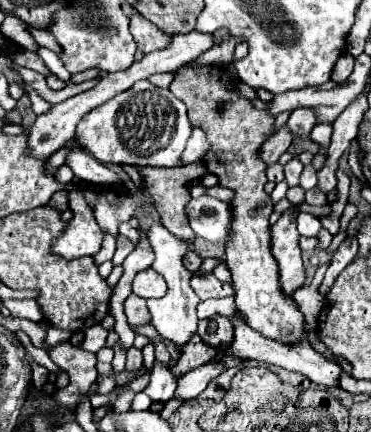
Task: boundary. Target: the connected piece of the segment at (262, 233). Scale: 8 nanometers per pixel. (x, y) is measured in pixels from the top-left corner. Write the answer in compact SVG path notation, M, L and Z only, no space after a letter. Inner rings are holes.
M219 66L179 68L169 90L187 106L191 124L199 126L211 142L211 150L203 158L207 170L219 178L221 186L235 190L235 198L231 200L233 224L225 244L225 262L233 276L239 312L245 322L265 338L279 340L281 344L301 344L307 338L305 316L295 298L285 294L279 284L279 264L271 252L269 216L273 214L273 200L263 190L267 166L257 156L259 146L273 132L273 118L257 110L247 98L239 98L233 80L219 82L221 70L223 68Z

